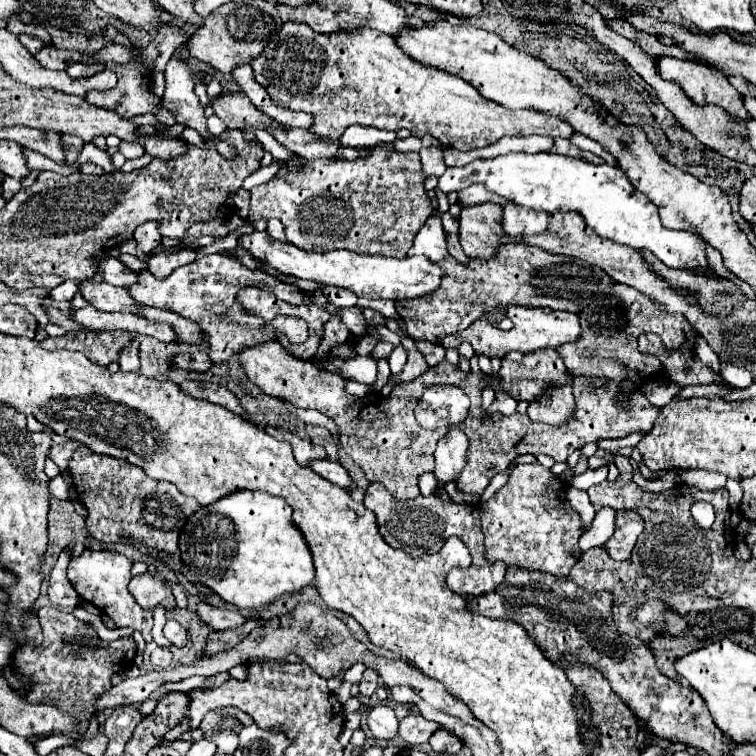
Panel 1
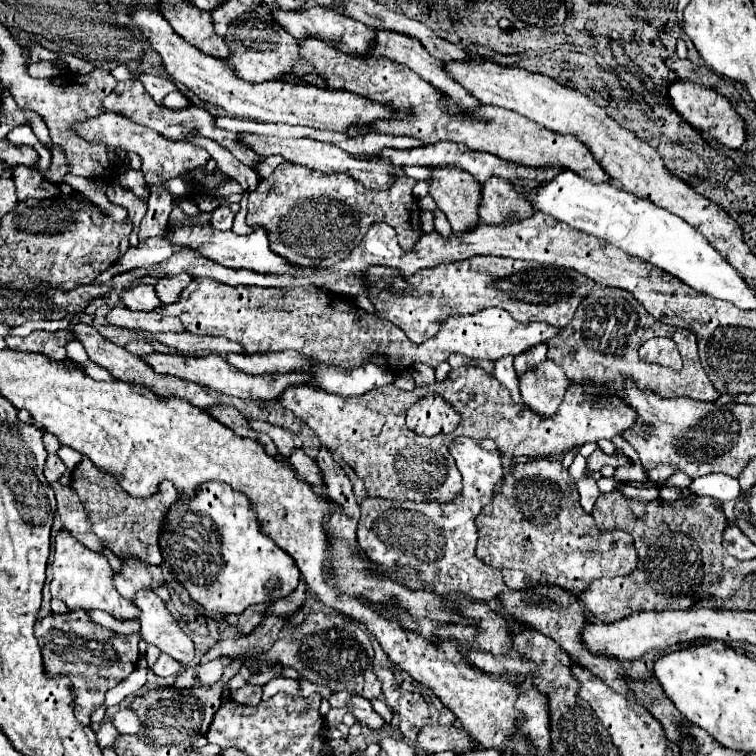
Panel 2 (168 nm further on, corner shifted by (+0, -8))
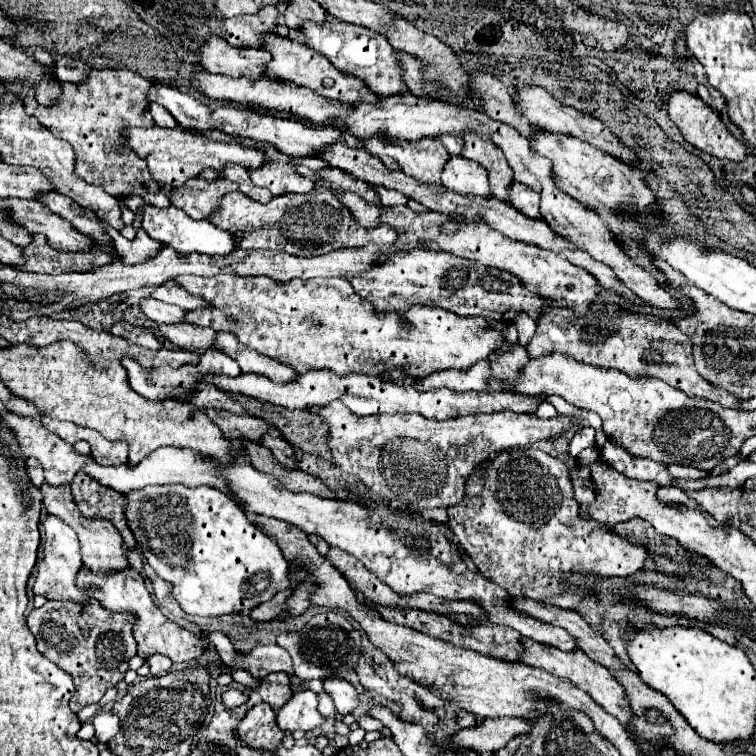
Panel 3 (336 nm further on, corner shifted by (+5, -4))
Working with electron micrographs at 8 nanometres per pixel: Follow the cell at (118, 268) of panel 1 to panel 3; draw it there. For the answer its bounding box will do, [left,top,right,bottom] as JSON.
[142,297,186,325]

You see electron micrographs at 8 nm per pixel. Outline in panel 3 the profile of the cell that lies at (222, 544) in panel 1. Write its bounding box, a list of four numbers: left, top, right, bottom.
[124,485,290,617]

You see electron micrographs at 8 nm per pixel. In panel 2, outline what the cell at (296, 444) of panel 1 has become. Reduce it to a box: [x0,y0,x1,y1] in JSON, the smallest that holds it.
[249,421,303,459]

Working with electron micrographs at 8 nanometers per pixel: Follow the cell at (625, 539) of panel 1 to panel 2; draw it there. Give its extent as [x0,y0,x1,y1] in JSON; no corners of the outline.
[477,461,637,595]

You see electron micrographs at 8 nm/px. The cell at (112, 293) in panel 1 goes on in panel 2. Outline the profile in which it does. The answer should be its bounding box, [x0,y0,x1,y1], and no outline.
[107,307,183,333]

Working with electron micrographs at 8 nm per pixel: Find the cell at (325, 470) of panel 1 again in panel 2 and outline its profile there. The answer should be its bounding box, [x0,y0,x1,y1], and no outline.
[287,451,325,491]

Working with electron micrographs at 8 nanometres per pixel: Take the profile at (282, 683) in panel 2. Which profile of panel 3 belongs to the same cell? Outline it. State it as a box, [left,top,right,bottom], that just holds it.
[278,691,324,733]

